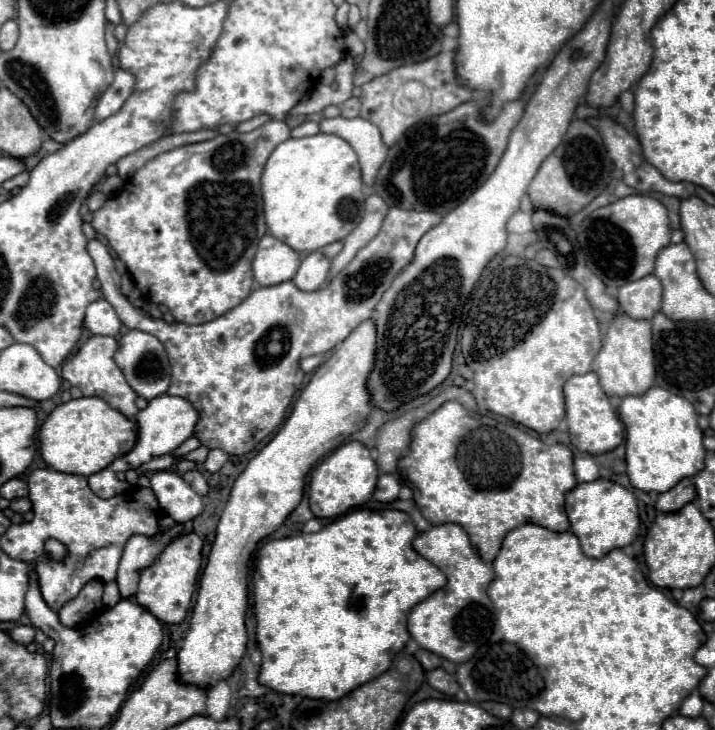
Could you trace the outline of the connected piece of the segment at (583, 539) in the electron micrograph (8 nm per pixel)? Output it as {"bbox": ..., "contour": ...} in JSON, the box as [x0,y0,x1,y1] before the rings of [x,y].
{"bbox":[565,479,639,557],"contour":[[[607,479],[591,483],[579,483],[565,497],[565,511],[571,523],[571,531],[581,543],[581,549],[589,557],[605,557],[611,549],[631,545],[639,535],[639,509],[635,495]]]}

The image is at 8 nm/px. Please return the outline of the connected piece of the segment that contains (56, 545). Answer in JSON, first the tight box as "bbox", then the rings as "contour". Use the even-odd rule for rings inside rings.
{"bbox":[45,539,67,561],"contour":[[[47,539],[45,541],[45,555],[53,561],[63,561],[67,557],[67,547],[57,539]]]}

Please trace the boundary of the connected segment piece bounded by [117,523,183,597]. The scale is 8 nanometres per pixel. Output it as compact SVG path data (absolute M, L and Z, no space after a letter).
M175 523L173 527L159 531L155 537L133 535L127 541L121 563L119 563L119 571L117 571L117 583L119 583L121 597L131 597L137 591L141 569L149 567L157 559L157 555L171 543L171 539L179 535L183 535L183 525Z

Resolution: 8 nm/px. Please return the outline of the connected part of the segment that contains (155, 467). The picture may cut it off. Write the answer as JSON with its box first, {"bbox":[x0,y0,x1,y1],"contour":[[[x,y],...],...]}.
{"bbox":[143,455,175,471],"contour":[[[161,455],[161,457],[155,457],[153,461],[145,463],[143,465],[143,471],[163,471],[163,469],[171,469],[175,463],[175,457],[173,455]]]}

